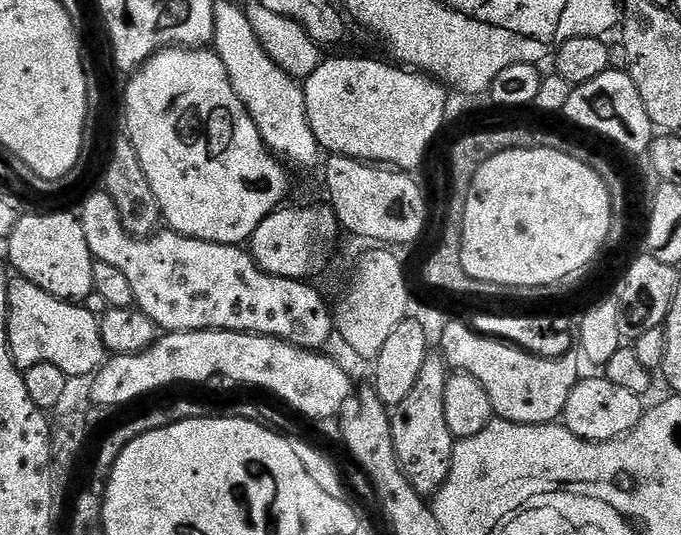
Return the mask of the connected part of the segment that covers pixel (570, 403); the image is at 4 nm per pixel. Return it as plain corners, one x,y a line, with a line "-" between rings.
602,374
596,376
585,375
570,390
570,399
566,401
566,410
562,423
578,438
590,444
601,444
607,440
616,440
620,436
627,436
638,426
638,422
646,411
645,401
631,390
617,386

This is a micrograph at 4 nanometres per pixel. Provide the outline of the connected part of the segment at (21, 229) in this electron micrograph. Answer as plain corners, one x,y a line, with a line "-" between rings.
48,210
40,215
44,216
21,215
6,241
7,263
19,279
34,282
34,286
46,290
46,294
59,300
83,302
94,291
97,261
90,246
86,246
80,217
68,210

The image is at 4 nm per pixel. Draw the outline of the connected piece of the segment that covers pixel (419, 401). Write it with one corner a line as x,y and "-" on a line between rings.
429,351
426,362
411,388
390,412
390,434
394,442
394,454
414,490
425,498
431,498
446,482
452,465
454,438
446,423
446,382
450,375
448,364
439,351

